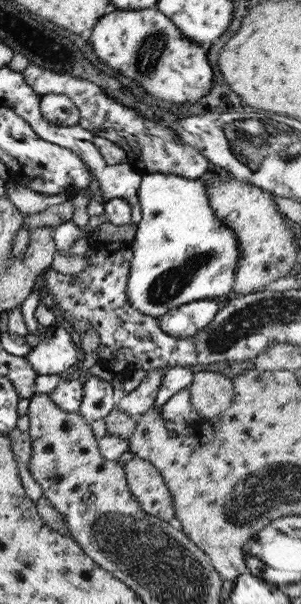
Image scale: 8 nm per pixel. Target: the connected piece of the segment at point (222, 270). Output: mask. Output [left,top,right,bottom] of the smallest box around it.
[126,171,240,319]

